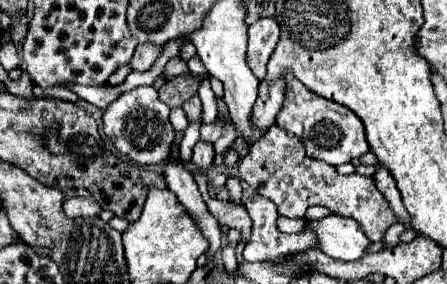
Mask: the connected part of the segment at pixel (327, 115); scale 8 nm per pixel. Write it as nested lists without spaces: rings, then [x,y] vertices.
[[[287,75],[287,93],[285,93],[285,105],[277,115],[275,121],[281,129],[285,129],[287,133],[297,135],[305,149],[307,155],[313,159],[321,159],[329,165],[343,165],[349,163],[355,157],[361,157],[369,151],[367,139],[365,139],[365,129],[363,123],[357,115],[353,115],[353,111],[349,111],[347,107],[341,107],[329,99],[323,99],[311,91],[307,91],[307,87],[297,81],[295,77]]]

